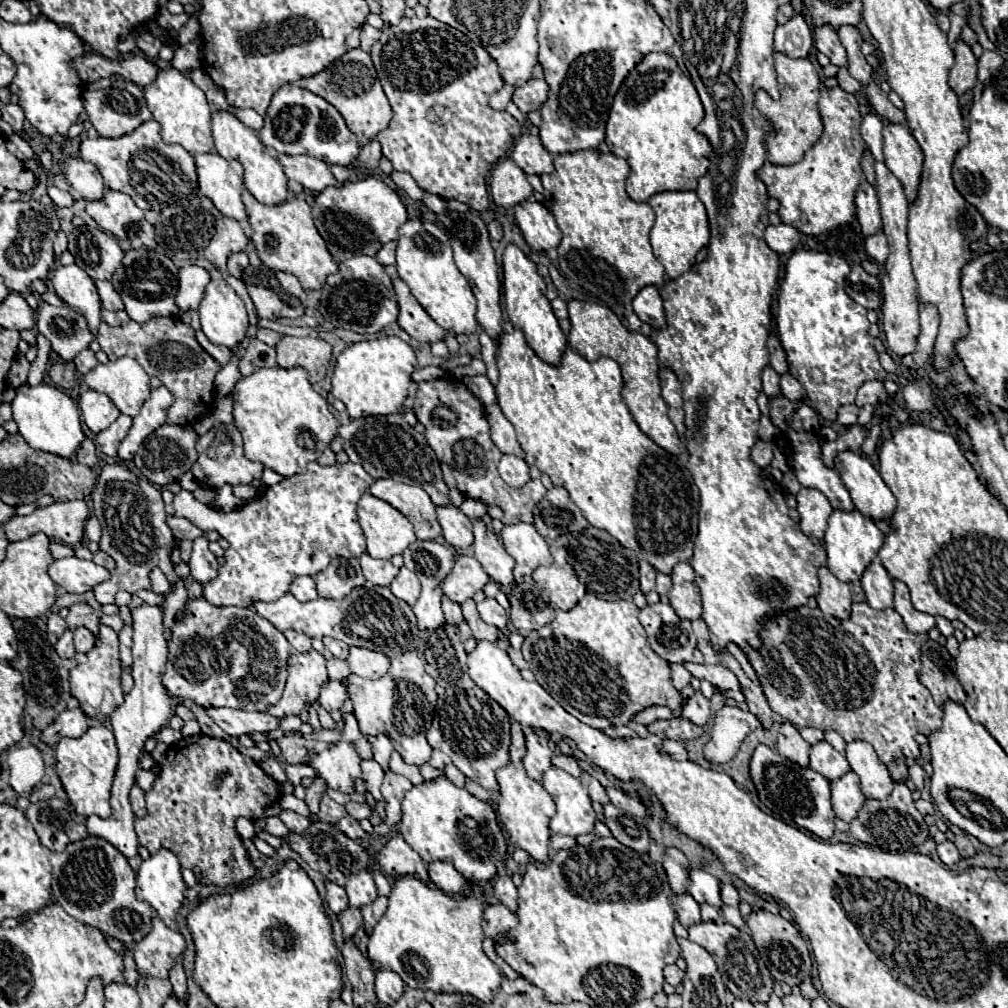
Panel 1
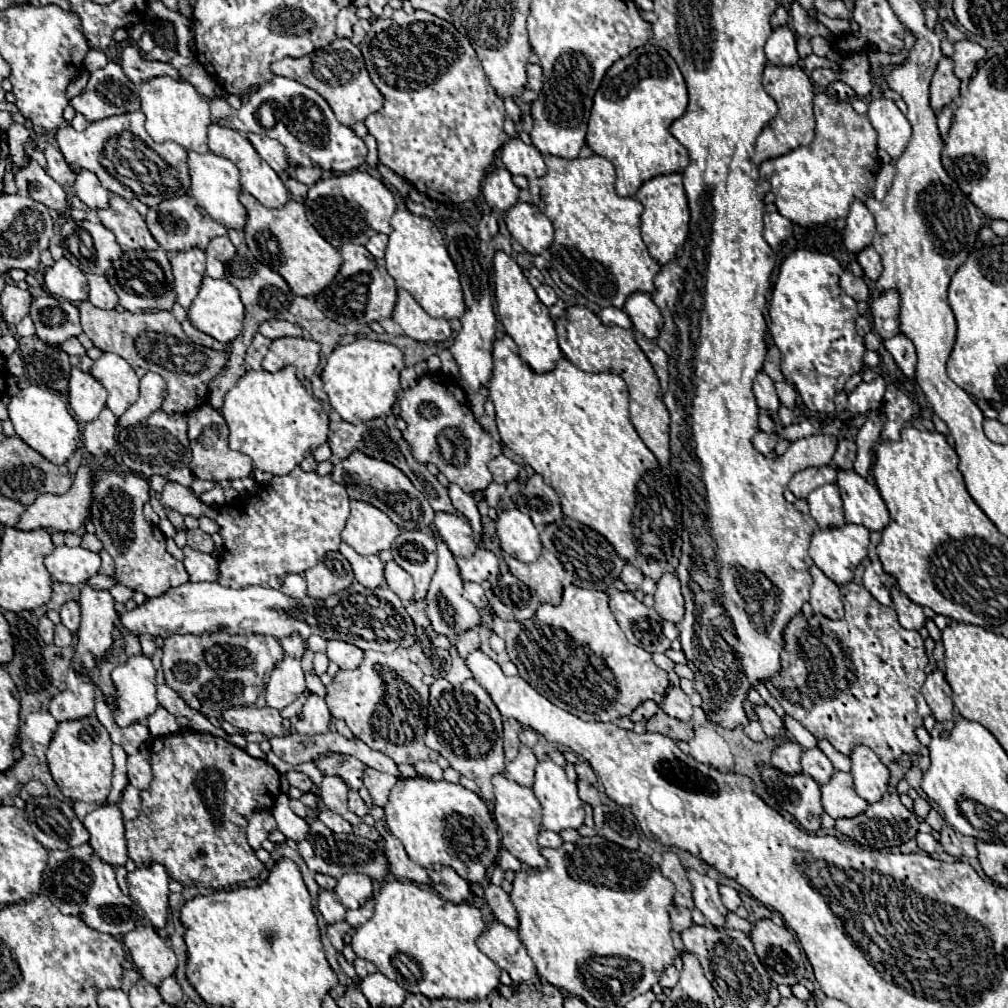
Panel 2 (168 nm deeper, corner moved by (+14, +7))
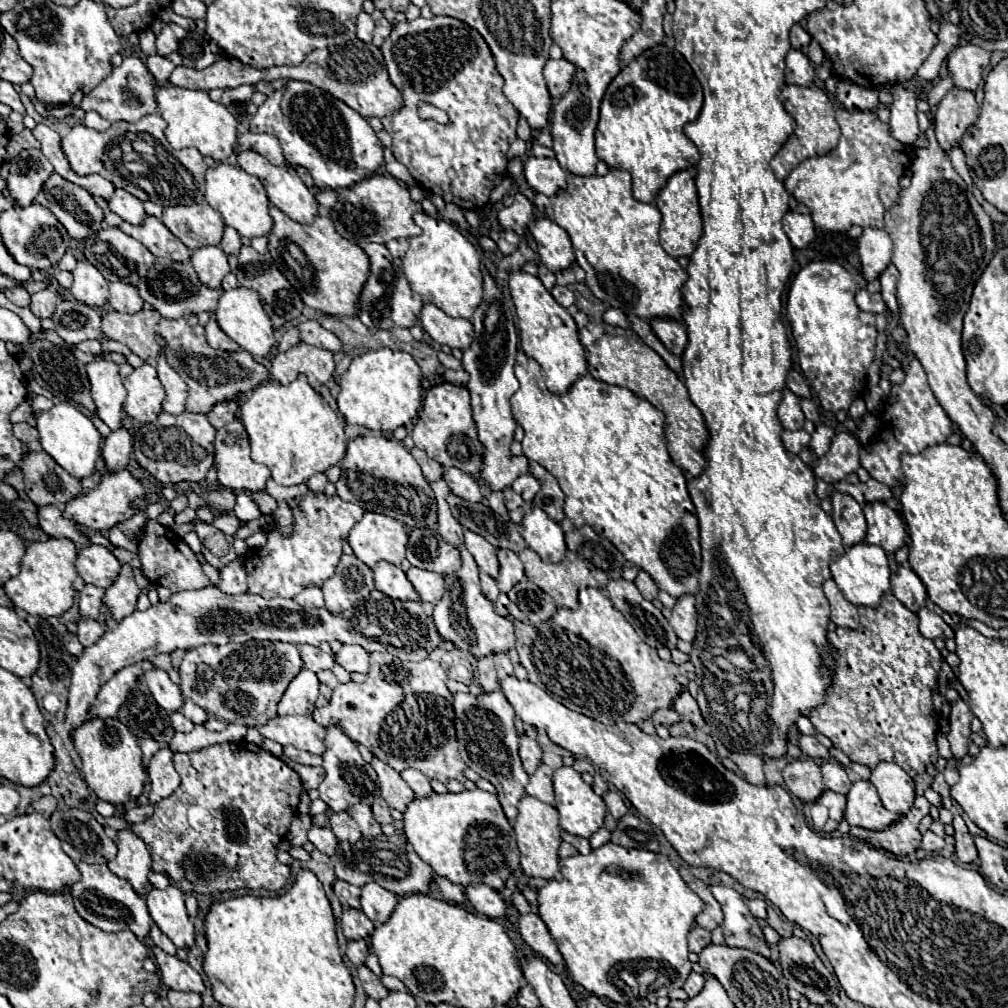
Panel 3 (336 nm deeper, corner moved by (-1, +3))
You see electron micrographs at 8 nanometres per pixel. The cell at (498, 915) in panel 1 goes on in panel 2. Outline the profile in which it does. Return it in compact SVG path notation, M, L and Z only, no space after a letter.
M493 921L477 937L477 947L493 959L501 969L505 969L515 983L531 983L539 987L539 977L531 957L527 955L523 943L519 941L517 931L507 927L501 921Z

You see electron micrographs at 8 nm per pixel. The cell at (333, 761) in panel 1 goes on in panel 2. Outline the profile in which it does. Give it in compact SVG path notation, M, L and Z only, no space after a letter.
M323 775L321 799L323 799L325 807L343 815L351 825L359 825L362 823L362 818L347 811L347 791L349 791L349 787L345 785L345 781L339 775Z

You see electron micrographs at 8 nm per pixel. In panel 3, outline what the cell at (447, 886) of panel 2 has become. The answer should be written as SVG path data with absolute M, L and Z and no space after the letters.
M476 883L472 887L466 887L466 899L476 913L486 915L490 919L502 917L506 913L506 903L500 897L500 893L490 889L484 883Z

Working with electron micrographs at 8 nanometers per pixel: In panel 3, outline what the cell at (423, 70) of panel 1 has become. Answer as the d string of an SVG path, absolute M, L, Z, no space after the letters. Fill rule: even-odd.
M418 17L414 21L396 23L390 37L382 43L382 53L390 73L390 81L404 95L404 107L382 119L384 129L392 135L392 153L396 161L408 167L414 181L430 189L434 195L444 197L446 203L458 203L462 209L482 209L488 203L488 197L496 185L506 177L508 169L508 147L516 139L518 111L504 97L502 85L504 79L496 71L494 57L482 35L468 27L466 23L452 17ZM428 101L448 113L448 123L436 123L432 119L422 121L418 117L418 103Z

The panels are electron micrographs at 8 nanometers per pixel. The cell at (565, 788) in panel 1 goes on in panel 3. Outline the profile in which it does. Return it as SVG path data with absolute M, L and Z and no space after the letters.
M560 767L554 771L556 809L560 813L560 827L570 835L590 837L602 825L608 807L600 795L584 783L582 775L572 767Z

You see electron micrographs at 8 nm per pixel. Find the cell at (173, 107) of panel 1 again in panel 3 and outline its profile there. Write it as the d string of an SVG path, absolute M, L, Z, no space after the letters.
M164 85L160 87L156 101L162 119L168 123L166 139L172 145L172 149L196 147L202 155L208 155L218 163L224 163L232 155L238 137L238 119L222 103L212 101L206 91Z

